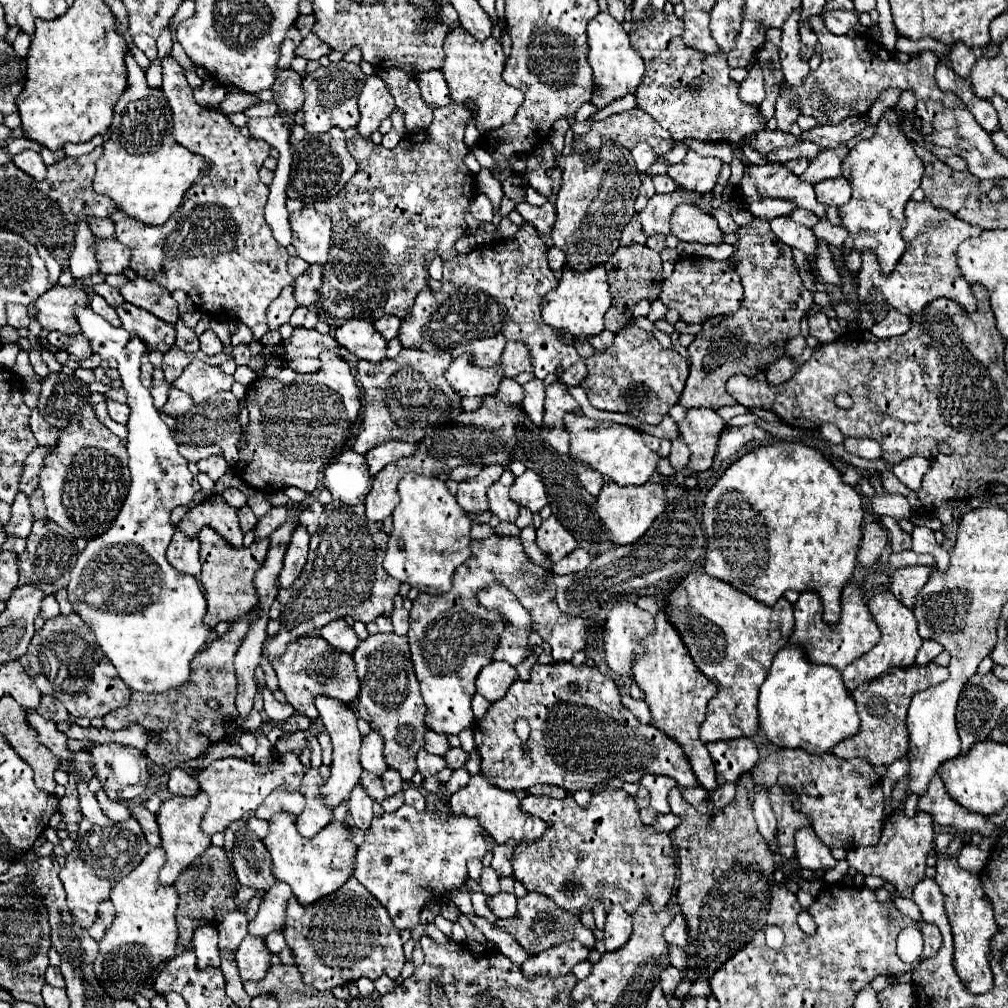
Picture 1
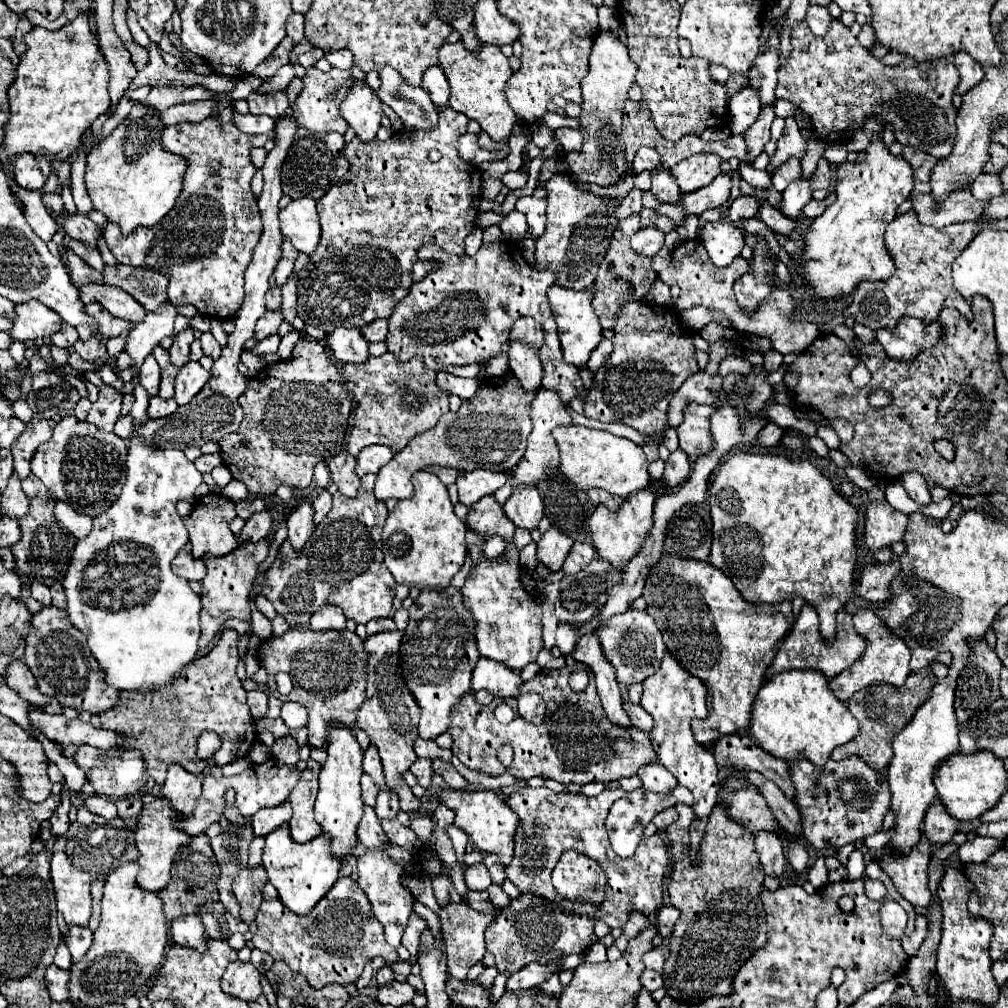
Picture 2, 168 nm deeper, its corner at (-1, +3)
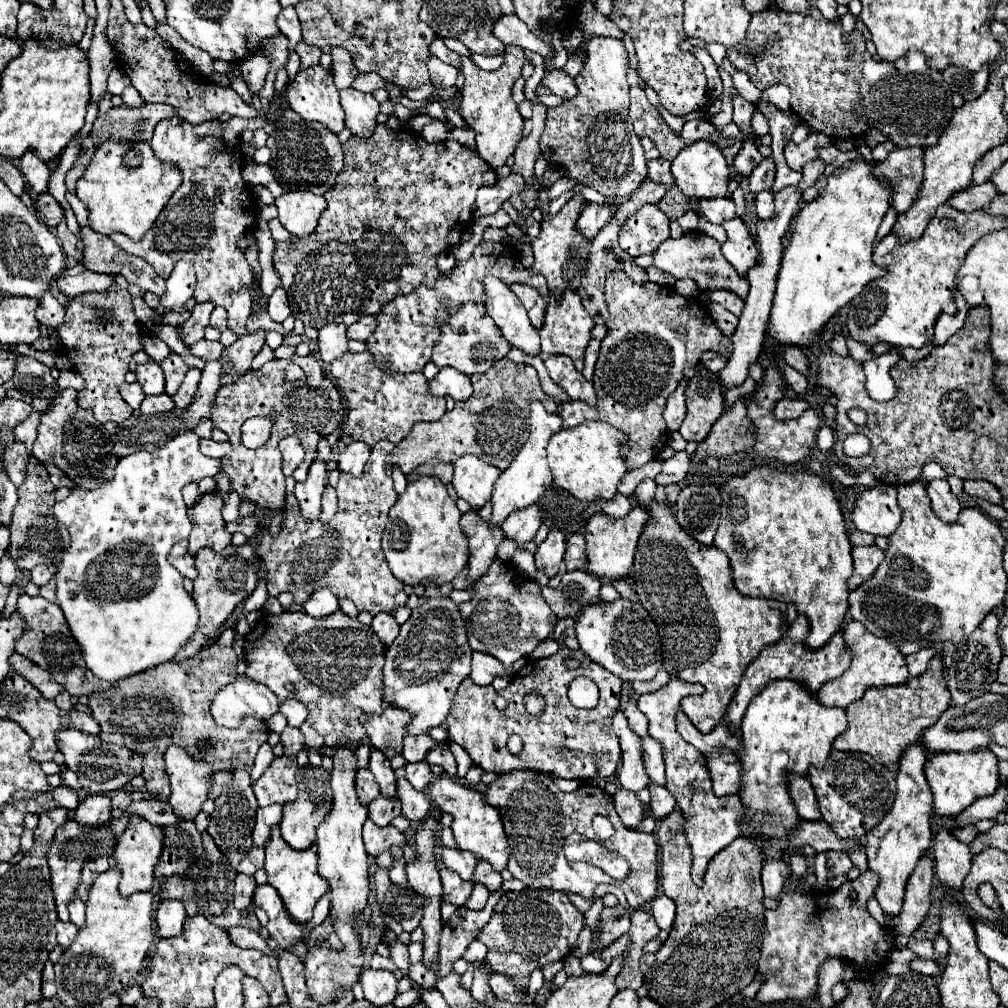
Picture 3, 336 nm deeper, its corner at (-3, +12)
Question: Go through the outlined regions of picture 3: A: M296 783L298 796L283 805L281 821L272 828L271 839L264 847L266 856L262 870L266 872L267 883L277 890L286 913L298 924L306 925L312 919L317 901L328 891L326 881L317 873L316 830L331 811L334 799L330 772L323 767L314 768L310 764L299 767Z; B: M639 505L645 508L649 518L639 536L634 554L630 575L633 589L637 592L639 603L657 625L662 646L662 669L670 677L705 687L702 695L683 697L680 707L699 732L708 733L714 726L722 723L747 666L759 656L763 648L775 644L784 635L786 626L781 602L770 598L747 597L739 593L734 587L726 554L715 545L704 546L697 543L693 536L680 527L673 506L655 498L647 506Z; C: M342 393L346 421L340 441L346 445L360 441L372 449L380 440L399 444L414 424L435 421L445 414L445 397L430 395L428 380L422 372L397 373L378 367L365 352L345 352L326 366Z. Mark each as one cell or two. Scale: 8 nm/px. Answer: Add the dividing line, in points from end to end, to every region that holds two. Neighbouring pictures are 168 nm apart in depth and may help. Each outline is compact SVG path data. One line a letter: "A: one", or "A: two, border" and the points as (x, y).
A: two, border (277, 826), (280, 836), (290, 847), (306, 849), (313, 844), (315, 845)
B: one
C: one

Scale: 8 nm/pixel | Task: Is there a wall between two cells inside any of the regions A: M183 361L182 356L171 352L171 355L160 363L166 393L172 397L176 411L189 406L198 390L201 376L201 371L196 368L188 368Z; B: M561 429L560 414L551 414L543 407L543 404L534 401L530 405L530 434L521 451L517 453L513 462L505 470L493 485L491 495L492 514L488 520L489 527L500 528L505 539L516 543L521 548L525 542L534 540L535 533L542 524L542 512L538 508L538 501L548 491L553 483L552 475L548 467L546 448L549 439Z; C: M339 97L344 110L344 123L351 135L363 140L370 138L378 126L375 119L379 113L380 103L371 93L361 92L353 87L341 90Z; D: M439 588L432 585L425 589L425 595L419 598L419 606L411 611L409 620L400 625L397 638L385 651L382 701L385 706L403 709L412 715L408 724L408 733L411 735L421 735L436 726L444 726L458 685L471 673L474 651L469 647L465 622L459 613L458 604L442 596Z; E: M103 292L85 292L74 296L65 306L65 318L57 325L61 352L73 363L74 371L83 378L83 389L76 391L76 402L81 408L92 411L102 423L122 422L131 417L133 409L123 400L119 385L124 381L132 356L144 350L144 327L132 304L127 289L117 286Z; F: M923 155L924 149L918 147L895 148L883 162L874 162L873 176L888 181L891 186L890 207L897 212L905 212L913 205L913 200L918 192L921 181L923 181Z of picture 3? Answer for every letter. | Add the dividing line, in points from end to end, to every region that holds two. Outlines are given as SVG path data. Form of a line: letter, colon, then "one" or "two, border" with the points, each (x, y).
A: two, border (190, 368), (185, 373), (184, 378), (172, 397)
B: two, border (537, 505), (532, 504), (516, 509), (500, 525), (500, 529)
C: one
D: one
E: one
F: one

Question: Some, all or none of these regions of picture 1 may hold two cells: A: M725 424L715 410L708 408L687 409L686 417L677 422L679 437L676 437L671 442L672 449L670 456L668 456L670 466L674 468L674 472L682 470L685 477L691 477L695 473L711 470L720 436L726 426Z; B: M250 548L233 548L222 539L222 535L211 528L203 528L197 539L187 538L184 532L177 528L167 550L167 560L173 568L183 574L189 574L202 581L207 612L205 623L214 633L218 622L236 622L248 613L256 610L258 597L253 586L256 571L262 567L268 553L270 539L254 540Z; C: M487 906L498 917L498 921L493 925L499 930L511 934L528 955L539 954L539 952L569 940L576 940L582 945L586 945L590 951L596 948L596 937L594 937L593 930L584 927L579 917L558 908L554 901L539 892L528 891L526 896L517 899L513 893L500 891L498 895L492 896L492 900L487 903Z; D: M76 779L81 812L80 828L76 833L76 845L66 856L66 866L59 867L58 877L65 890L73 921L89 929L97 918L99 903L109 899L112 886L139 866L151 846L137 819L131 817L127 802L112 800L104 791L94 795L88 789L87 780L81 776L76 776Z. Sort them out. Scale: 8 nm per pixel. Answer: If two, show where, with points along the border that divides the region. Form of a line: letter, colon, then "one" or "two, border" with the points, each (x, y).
A: two, border (679, 436), (689, 452), (689, 459), (682, 470)
B: two, border (197, 538), (199, 544), (198, 557), (201, 566), (199, 578)
C: two, border (517, 899), (515, 913), (509, 917), (498, 919)
D: two, border (95, 795), (99, 807), (114, 821), (123, 821), (131, 817)

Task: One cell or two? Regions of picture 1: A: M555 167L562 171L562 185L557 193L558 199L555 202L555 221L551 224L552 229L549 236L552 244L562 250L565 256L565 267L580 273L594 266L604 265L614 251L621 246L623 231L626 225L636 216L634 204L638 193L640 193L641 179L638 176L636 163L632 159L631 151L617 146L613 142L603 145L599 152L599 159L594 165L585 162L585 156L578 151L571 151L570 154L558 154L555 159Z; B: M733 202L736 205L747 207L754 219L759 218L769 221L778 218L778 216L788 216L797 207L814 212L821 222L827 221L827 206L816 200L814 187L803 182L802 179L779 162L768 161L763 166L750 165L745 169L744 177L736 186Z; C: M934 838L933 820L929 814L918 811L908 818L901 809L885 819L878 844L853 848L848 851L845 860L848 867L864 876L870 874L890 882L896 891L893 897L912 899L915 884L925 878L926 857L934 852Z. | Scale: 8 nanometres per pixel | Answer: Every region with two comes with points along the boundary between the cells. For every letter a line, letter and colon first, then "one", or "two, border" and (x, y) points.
A: one
B: two, border (746, 206), (756, 199), (765, 197), (791, 200), (797, 206)
C: one

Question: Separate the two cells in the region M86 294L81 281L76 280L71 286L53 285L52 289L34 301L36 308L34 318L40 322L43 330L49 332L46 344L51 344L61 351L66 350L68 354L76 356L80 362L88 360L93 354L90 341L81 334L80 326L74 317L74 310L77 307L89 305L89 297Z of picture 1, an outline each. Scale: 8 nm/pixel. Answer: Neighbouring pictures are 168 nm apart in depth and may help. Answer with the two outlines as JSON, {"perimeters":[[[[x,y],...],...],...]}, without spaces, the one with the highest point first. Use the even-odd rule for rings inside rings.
{"perimeters":[[[[79,280],[71,286],[53,285],[52,289],[34,301],[34,318],[40,322],[42,329],[48,332],[61,332],[67,336],[80,334],[74,310],[89,305],[89,297],[86,294]]],[[[49,332],[46,344],[51,344],[58,350],[68,352],[72,356],[76,356],[80,362],[88,360],[93,352],[90,347],[90,341],[83,334],[75,334],[67,336],[61,332]]]]}

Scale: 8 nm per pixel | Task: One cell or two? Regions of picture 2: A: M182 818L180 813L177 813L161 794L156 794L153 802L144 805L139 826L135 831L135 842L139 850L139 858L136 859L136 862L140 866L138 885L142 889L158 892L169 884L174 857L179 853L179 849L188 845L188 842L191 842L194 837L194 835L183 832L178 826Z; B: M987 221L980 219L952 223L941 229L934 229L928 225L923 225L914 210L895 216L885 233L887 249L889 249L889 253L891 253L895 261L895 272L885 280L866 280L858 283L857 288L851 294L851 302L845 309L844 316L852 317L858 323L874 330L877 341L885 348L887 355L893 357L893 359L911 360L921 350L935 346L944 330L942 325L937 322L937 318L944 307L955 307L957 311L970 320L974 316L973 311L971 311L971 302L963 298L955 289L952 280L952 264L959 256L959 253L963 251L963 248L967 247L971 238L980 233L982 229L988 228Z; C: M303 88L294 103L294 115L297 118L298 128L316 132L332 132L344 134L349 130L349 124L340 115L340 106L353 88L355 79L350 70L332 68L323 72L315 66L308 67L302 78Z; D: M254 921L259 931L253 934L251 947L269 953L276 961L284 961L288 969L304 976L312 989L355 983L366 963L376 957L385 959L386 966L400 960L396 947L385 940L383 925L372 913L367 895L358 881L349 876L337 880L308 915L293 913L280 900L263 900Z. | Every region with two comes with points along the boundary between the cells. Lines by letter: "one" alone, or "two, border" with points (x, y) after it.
A: one
B: two, border (936, 322), (927, 322), (915, 316), (903, 315), (891, 328), (881, 327), (874, 330)
C: one
D: one

